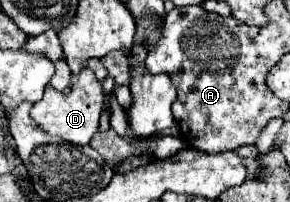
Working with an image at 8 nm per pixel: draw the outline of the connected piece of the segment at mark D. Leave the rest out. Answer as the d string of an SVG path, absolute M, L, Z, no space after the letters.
M84 67L78 75L72 75L70 81L70 91L60 93L54 87L46 87L42 101L32 105L32 117L34 121L50 135L58 135L64 141L72 145L88 145L92 135L98 131L98 119L102 113L102 101L104 101L104 91L102 83L94 77L92 69Z

